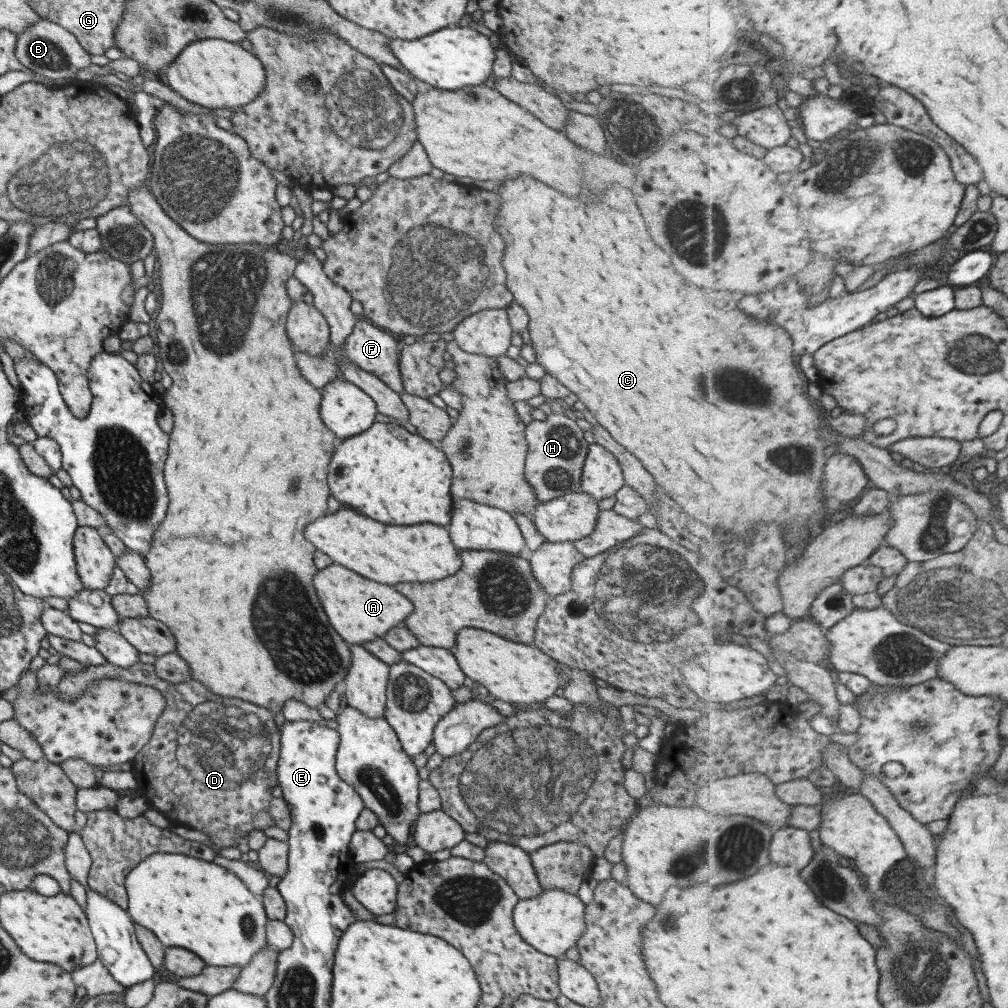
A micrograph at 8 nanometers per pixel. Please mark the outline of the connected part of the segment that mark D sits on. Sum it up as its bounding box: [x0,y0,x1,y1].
[55,662,280,853]

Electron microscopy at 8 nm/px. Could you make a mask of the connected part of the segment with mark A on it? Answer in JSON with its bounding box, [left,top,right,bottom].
[313,564,413,645]

